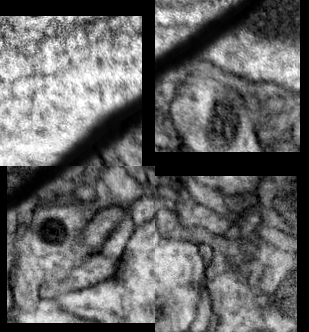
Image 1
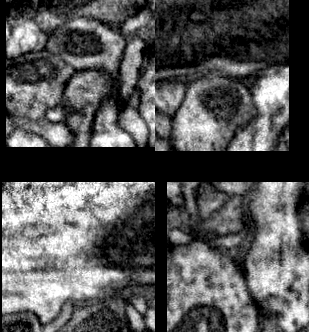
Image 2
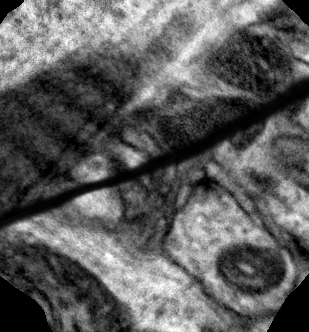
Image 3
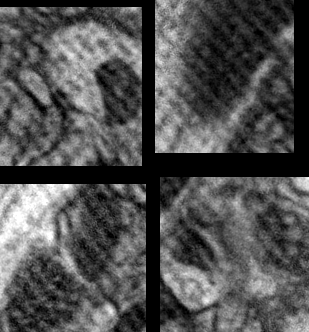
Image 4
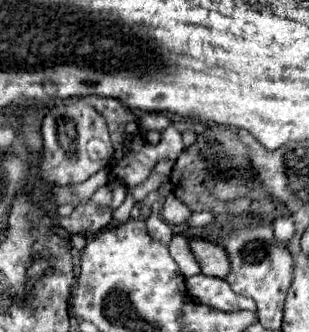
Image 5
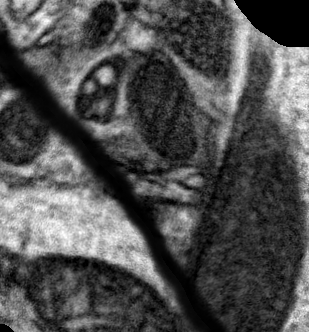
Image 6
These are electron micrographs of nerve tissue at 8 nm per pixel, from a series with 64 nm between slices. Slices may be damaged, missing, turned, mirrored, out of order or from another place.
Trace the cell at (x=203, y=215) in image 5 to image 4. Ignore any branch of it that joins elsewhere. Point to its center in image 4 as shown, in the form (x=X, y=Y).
(x=2, y=68)

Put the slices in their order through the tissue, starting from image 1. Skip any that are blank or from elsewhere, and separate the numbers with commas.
1, 5, 4, 2, 3, 6

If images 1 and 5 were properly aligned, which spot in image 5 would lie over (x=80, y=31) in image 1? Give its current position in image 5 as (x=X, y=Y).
(x=227, y=2)

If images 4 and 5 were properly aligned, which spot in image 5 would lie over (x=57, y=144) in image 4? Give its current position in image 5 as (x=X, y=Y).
(x=215, y=310)

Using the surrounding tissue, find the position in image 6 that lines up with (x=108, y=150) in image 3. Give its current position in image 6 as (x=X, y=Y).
(x=187, y=205)

